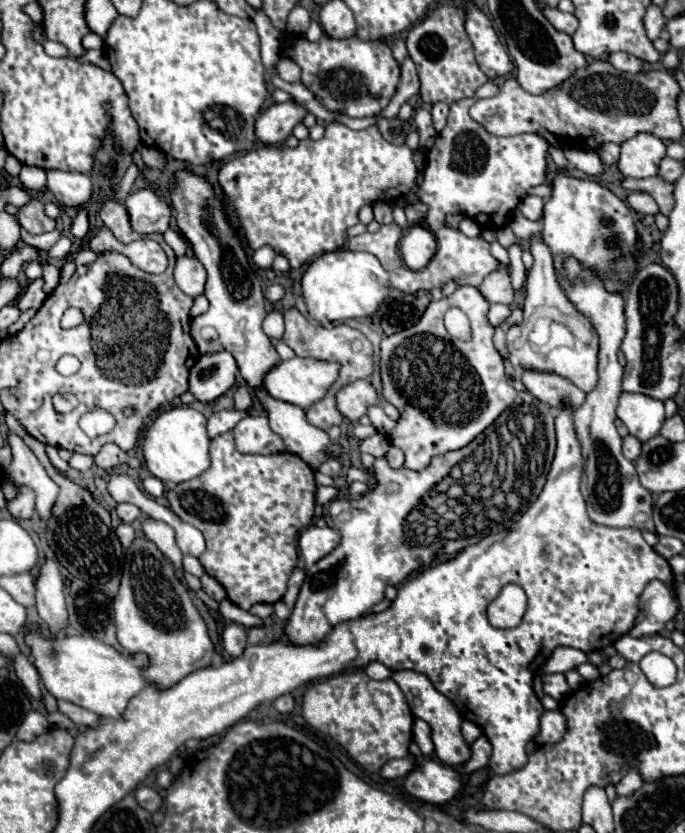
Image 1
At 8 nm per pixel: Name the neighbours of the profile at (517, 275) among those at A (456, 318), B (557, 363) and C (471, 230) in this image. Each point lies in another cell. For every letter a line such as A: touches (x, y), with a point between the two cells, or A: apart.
A: apart
B: touches (524, 283)
C: apart

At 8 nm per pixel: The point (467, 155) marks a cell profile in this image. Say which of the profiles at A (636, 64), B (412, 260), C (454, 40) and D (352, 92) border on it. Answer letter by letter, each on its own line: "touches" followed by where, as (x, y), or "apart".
A: apart
B: touches (428, 227)
C: touches (469, 96)
D: apart

